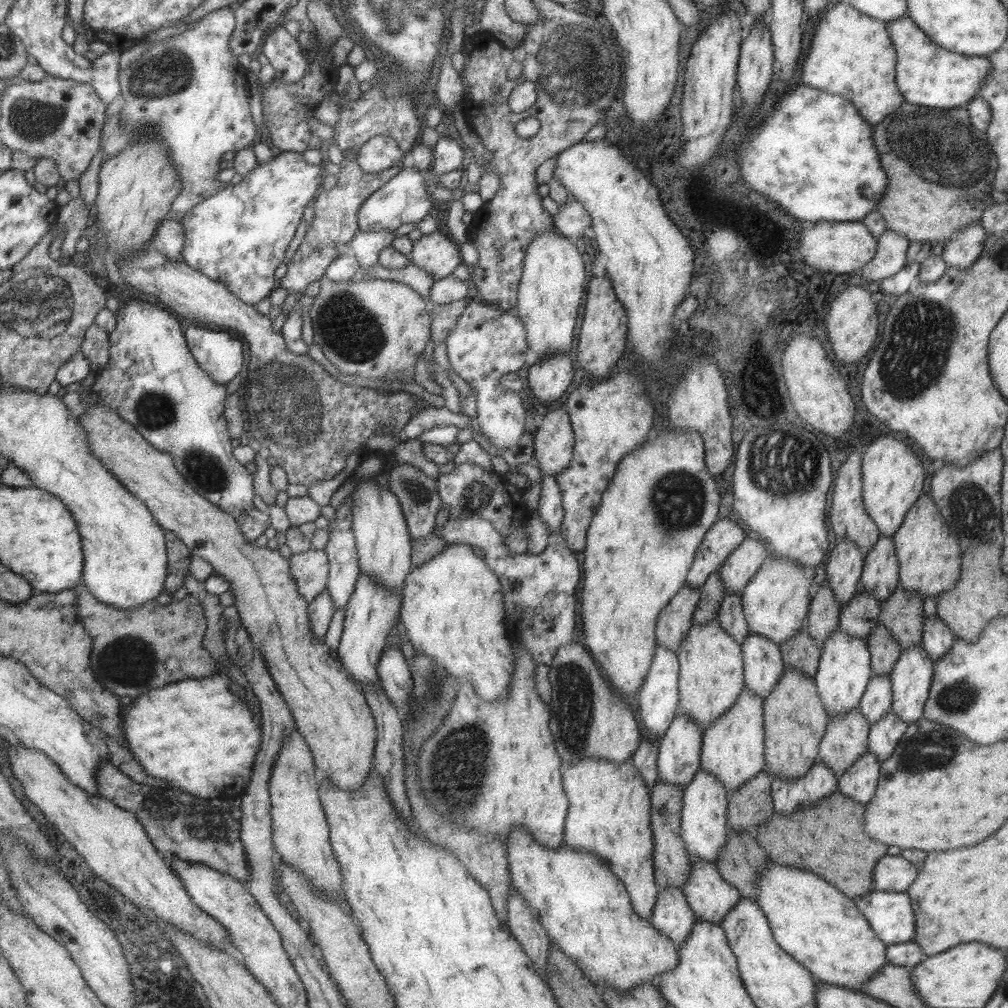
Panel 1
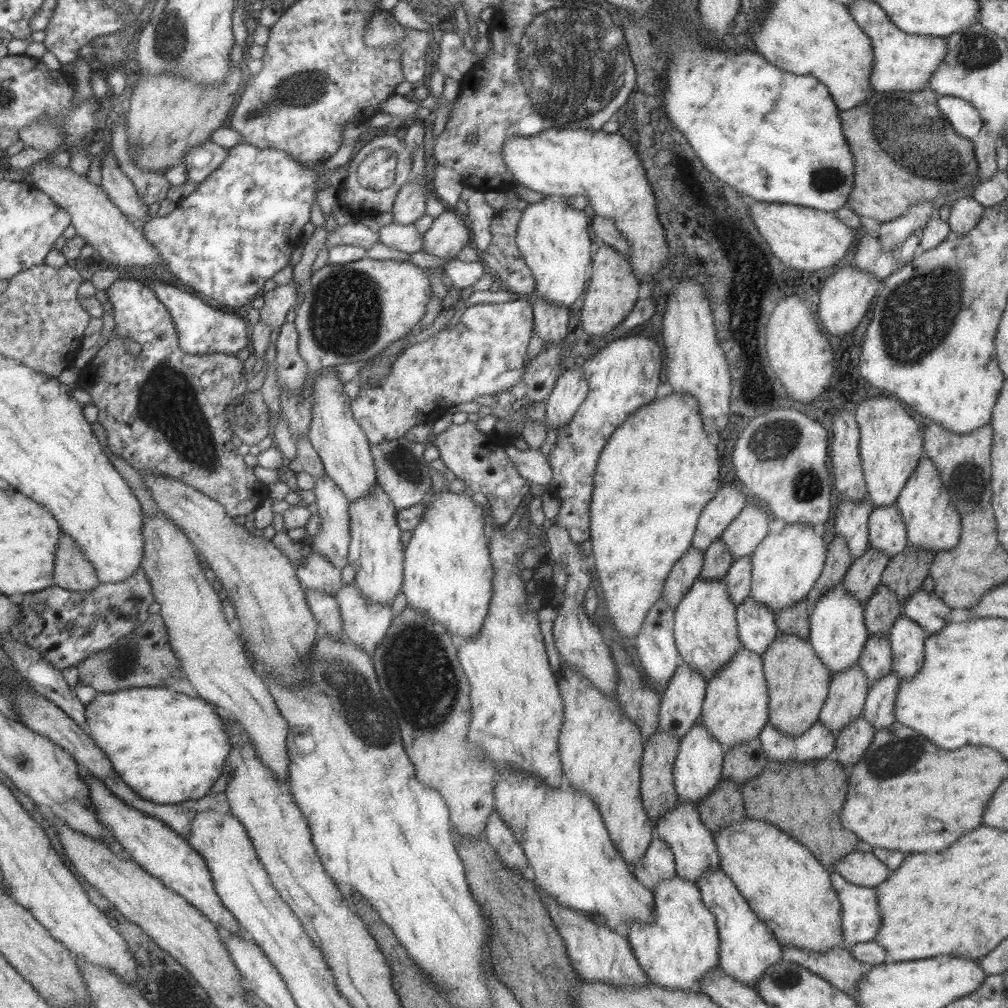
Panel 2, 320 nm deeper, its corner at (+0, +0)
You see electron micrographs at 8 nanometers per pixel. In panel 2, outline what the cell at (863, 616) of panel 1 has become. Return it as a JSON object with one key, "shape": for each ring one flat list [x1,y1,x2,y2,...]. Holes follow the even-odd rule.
{"shape":[[869,546,859,558,851,562,845,571,842,583,857,600,864,602,873,594,876,586,881,583,881,573,888,564,888,556,877,552]]}

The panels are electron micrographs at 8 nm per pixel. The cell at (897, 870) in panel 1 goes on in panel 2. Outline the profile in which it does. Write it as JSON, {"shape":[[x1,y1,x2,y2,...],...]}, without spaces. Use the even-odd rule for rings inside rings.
{"shape":[[849,852,845,854,845,858,838,858,832,868,847,882,869,888,884,881,891,872,869,852]]}

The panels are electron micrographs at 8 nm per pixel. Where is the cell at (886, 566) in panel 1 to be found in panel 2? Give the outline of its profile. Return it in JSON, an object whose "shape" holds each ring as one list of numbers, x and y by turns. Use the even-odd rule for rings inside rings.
{"shape":[[895,504,872,508,868,516,868,541,889,559,906,547,906,528]]}

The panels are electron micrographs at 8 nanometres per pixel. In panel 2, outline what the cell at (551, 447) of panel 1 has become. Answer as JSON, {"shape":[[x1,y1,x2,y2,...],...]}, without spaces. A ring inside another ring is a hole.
{"shape":[[581,365,560,371,550,395,545,400,545,425,553,430,565,426,573,418,587,391,588,384]]}

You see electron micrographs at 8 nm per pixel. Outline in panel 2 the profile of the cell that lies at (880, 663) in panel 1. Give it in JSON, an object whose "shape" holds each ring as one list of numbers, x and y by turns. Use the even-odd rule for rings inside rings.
{"shape":[[879,583,864,602,863,614,869,634,887,636,891,625,901,616,901,604,889,587]]}

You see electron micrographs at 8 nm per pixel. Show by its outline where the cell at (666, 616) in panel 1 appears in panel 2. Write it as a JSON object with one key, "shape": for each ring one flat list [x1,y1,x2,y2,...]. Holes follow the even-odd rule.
{"shape":[[692,544,681,554,681,558,673,564,671,572,662,586,662,596,669,606,674,606,681,600,686,590,693,584,693,581,700,576,703,568,702,550,695,548]]}

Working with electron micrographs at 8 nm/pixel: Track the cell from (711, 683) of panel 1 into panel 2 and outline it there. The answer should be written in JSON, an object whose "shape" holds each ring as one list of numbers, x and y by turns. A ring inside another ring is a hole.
{"shape":[[697,578,674,606,674,643,683,659,707,680,718,673,742,647,736,631,736,606,729,598,723,578]]}

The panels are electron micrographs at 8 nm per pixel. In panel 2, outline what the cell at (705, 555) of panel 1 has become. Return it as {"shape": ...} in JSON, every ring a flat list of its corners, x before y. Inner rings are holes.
{"shape":[[723,484,701,509,692,536,692,545,703,552,709,544,720,539,725,526,739,514,747,501,748,497,743,490,737,490,731,484]]}

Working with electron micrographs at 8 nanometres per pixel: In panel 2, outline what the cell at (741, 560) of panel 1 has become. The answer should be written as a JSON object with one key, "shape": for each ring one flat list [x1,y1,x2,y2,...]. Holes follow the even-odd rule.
{"shape":[[748,499,739,514,729,522,720,534,728,546,732,558,750,556,759,541,769,532,767,523,771,516,757,502]]}

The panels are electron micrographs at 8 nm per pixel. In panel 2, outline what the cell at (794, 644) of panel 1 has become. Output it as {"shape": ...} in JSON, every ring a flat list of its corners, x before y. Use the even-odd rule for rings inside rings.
{"shape":[[801,599,792,605,774,610,774,621,779,632,794,634,807,640,809,634,809,608,806,600]]}

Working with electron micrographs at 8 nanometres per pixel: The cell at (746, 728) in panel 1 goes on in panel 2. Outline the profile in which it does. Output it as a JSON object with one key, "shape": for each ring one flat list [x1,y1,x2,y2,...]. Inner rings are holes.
{"shape":[[742,646,718,673,706,680,699,720,725,751,734,744,756,737,768,721,768,712,768,688,762,658]]}

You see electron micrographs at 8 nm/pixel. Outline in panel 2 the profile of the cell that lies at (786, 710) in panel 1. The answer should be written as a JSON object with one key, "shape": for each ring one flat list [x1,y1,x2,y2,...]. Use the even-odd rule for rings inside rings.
{"shape":[[781,633,760,656,768,688,768,721,789,736,801,734,817,719,828,695,830,675,808,640,794,634]]}

